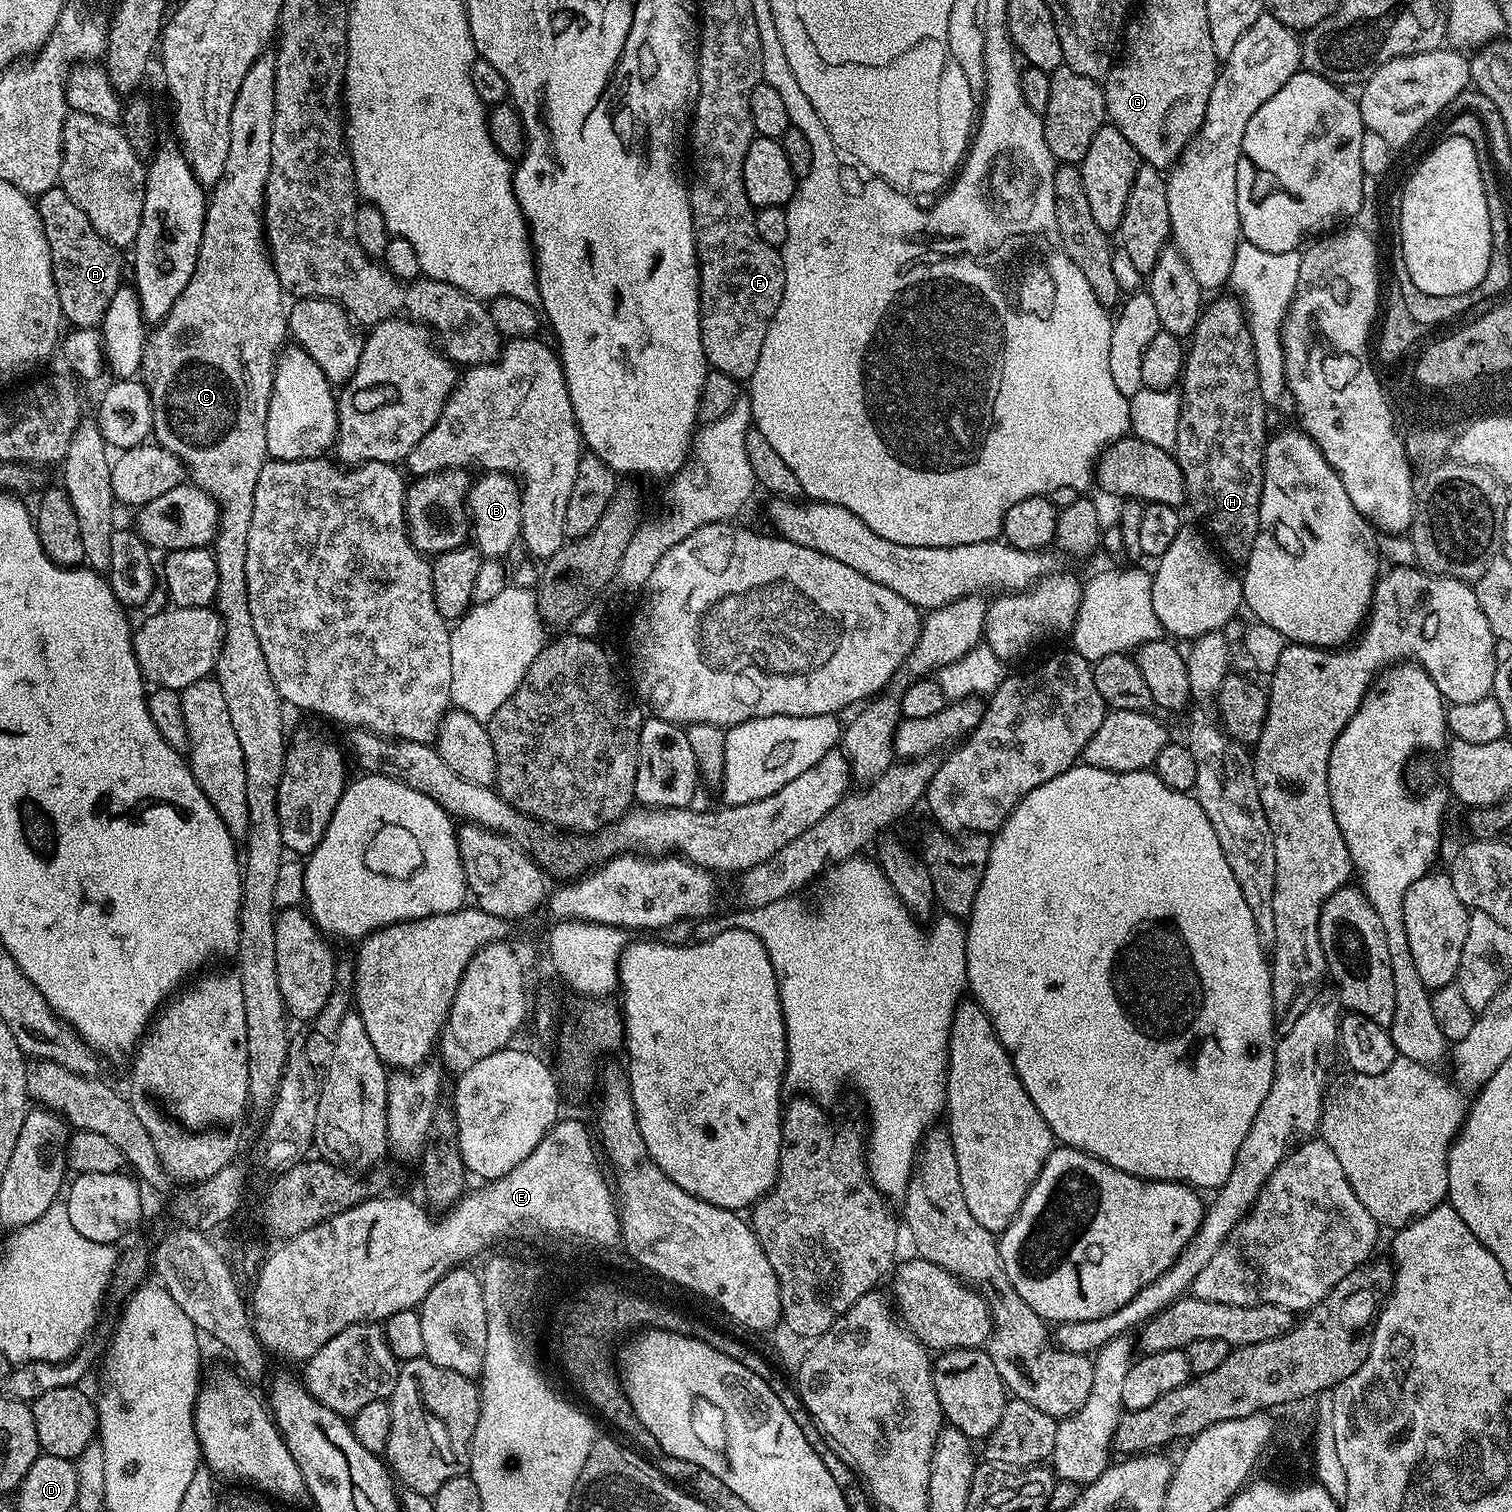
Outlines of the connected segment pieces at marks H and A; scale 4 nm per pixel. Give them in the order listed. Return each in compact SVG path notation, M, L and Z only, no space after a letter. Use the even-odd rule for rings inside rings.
M1231 299L1216 300L1209 308L1207 305L1201 311L1190 343L1187 345L1184 374L1178 388L1180 417L1174 455L1182 470L1182 478L1188 491L1187 503L1189 505L1192 503L1193 510L1200 515L1199 523L1206 529L1215 547L1233 565L1244 566L1247 565L1254 550L1254 542L1260 529L1264 451L1270 439L1270 431L1268 432L1270 408L1265 404L1260 389L1260 376L1256 372L1256 355L1244 305L1239 299Z
M57 186L46 190L35 201L40 221L50 246L52 273L58 290L60 314L72 328L99 329L104 322L110 298L122 287L120 280L121 253L94 230L90 218L74 206L74 202Z

